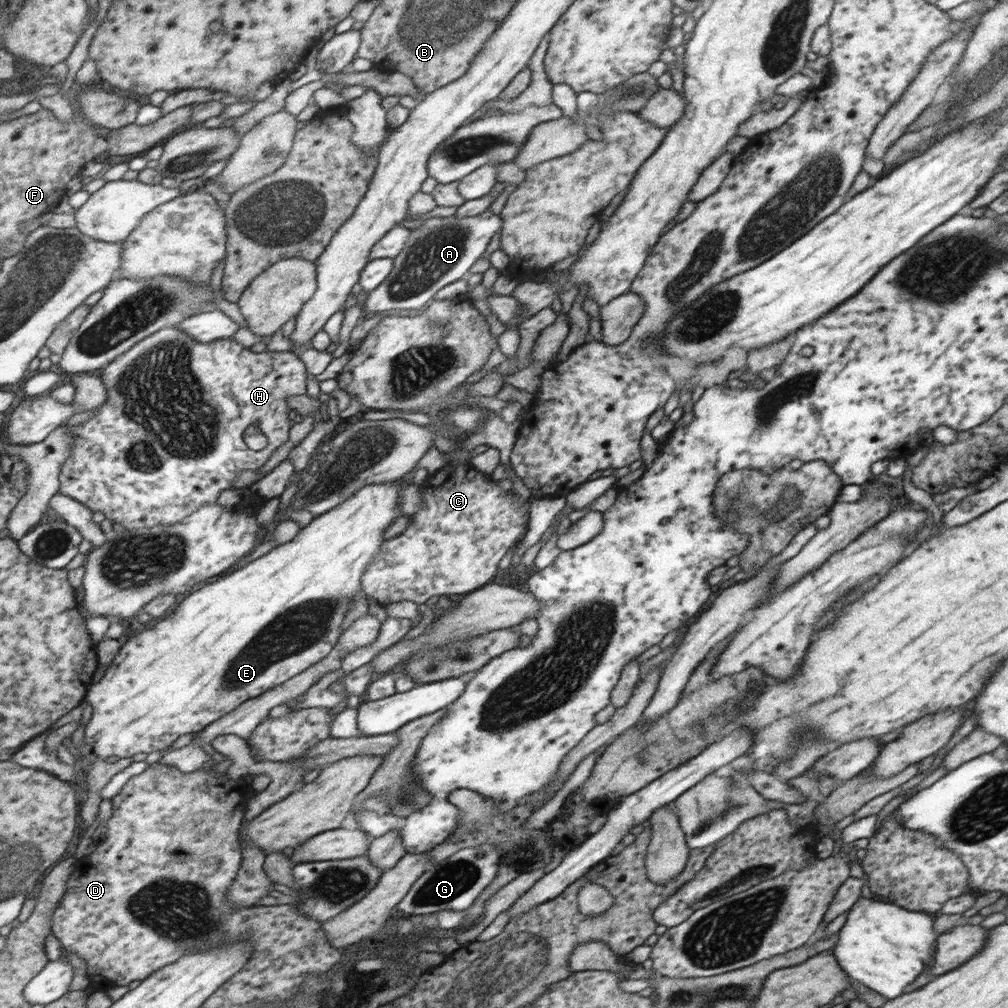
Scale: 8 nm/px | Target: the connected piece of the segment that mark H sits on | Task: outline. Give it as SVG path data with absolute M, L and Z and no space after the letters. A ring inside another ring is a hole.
M167 327L161 329L155 334L151 334L141 342L135 343L104 370L100 375L107 387L109 396L107 400L96 409L88 421L68 426L68 432L74 434L74 443L72 444L71 456L64 462L61 468L60 489L58 493L69 496L88 506L94 512L102 512L109 521L119 523L124 530L153 529L155 526L164 525L166 528L181 523L181 521L191 517L195 510L202 508L208 502L217 502L223 490L233 489L233 484L237 476L243 470L257 471L261 466L269 462L269 458L277 452L279 446L283 446L289 440L292 422L290 421L289 410L291 410L288 398L290 396L300 396L308 392L307 367L299 358L297 352L271 352L269 350L263 353L251 352L243 344L239 344L233 339L219 339L208 343L202 343L195 340L189 333L186 333L181 327ZM249 426L260 427L265 434L268 445L258 452L251 450L243 438Z

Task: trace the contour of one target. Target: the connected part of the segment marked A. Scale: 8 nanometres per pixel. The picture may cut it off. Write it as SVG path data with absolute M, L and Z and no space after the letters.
M485 209L479 215L470 217L457 218L455 215L449 217L430 217L423 221L421 227L410 230L410 236L407 237L401 252L394 259L394 265L391 267L389 274L373 289L366 292L361 298L362 310L364 312L383 312L383 310L419 310L427 300L433 298L433 294L447 286L450 282L459 280L469 266L483 254L487 248L487 242L491 236L502 228L502 218L499 215L493 215L491 210Z

